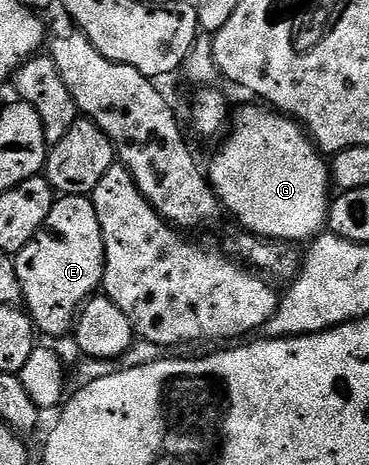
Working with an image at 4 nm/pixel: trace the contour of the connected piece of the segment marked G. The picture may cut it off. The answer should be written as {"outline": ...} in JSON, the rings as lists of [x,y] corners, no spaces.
{"outline":[[[254,106],[258,107],[242,107],[235,113],[235,115],[233,112],[232,122],[228,127],[228,134],[221,140],[221,142],[223,141],[222,148],[220,148],[210,159],[210,171],[208,167],[210,188],[214,190],[214,195],[217,197],[219,204],[221,204],[225,210],[226,207],[230,210],[231,217],[242,226],[239,228],[241,228],[243,232],[251,235],[259,235],[261,239],[279,239],[281,243],[292,243],[295,245],[305,244],[307,241],[313,240],[328,223],[330,204],[332,202],[332,194],[330,195],[330,191],[332,192],[332,180],[327,160],[324,158],[323,152],[315,147],[313,139],[306,134],[301,123],[296,123],[293,119],[281,113],[275,113],[273,110],[267,109],[265,106]]]}

